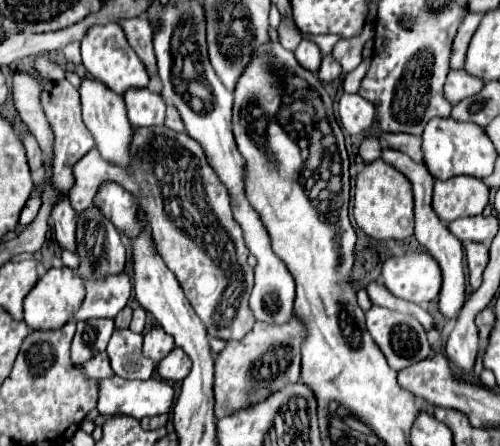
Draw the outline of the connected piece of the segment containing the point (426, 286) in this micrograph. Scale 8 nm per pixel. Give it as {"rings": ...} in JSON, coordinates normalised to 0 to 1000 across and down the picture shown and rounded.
{"rings":[[[816,565],[768,587],[764,632],[792,668],[844,682],[876,668],[884,614],[856,565]]]}

